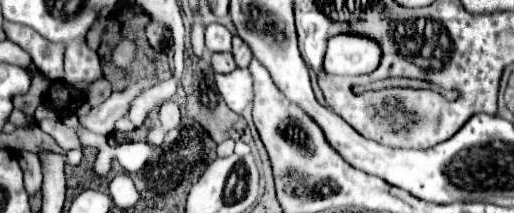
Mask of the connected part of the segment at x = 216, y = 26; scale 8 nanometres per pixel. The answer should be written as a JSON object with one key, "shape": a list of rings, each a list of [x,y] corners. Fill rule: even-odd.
{"shape":[[[210,23],[206,27],[206,47],[212,53],[230,51],[232,49],[232,33],[220,23]]]}

